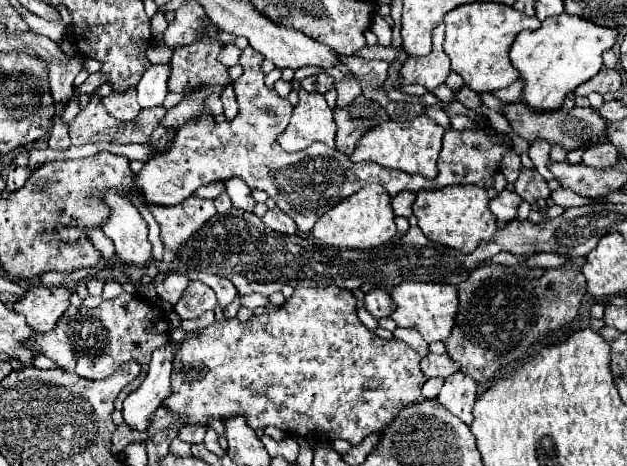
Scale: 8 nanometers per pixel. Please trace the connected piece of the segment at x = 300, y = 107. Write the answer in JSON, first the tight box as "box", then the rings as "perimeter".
{"box":[278,89,336,151],"perimeter":[[[300,89],[300,101],[292,111],[292,119],[282,135],[278,135],[278,143],[284,151],[300,151],[310,147],[316,141],[322,141],[334,147],[336,123],[332,119],[332,109],[328,107],[324,95],[310,93]]]}

